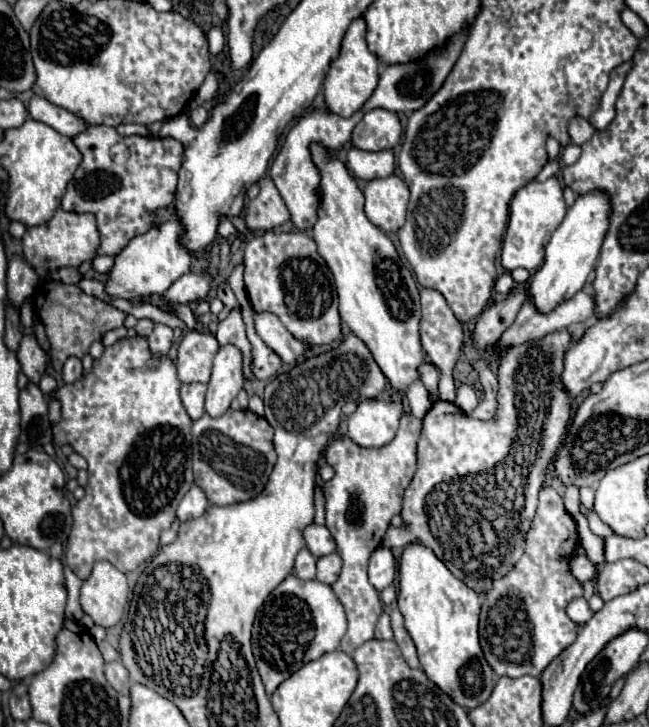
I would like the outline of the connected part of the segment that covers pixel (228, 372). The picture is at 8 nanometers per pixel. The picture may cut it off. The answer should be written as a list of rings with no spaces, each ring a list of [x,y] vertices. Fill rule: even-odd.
[[[234,345],[220,347],[214,357],[212,377],[208,381],[208,393],[204,405],[206,413],[210,417],[224,415],[242,387],[244,387],[244,375],[242,375],[240,351]]]

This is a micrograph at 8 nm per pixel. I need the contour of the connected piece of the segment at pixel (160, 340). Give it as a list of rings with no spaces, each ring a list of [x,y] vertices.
[[[154,325],[154,331],[148,337],[148,345],[154,357],[166,357],[172,347],[172,329],[166,325]]]

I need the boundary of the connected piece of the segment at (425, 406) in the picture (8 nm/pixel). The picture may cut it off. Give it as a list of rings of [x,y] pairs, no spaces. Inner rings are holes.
[[[414,381],[408,389],[406,389],[406,399],[408,399],[408,407],[410,413],[418,419],[422,419],[426,415],[426,411],[432,407],[430,399],[428,399],[428,391],[420,381]]]

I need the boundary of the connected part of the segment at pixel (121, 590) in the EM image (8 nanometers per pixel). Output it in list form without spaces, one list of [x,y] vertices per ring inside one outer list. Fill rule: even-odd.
[[[98,561],[80,589],[80,605],[100,627],[114,627],[128,601],[126,575],[108,561]]]

